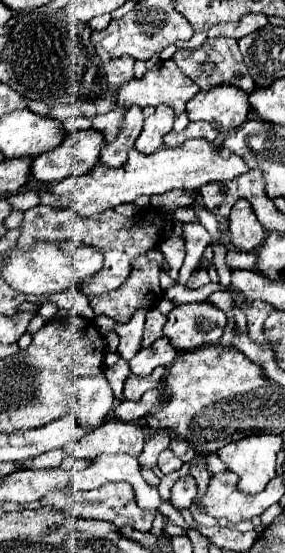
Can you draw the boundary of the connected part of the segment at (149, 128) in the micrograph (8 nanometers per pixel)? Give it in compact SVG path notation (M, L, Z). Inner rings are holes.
M159 105L155 109L155 113L145 119L143 131L141 131L139 139L135 141L135 149L139 153L145 153L145 155L161 149L163 137L173 129L173 121L175 121L173 109L169 109L167 105Z

